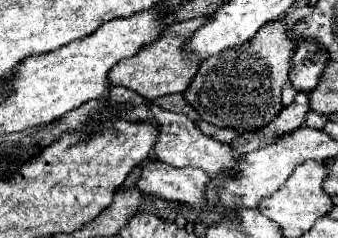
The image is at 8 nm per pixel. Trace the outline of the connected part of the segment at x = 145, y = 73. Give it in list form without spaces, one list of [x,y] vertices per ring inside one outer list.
[[[194,18],[188,22],[176,22],[172,26],[166,26],[158,40],[150,42],[150,46],[142,46],[142,50],[138,50],[138,54],[134,58],[126,58],[126,60],[118,62],[118,66],[114,66],[114,70],[110,72],[110,84],[130,88],[150,100],[154,100],[158,96],[174,94],[174,92],[184,92],[184,88],[194,78],[200,62],[194,56],[186,58],[182,54],[182,42],[186,42],[186,38],[190,38],[194,34],[194,30],[198,26],[202,26],[204,22],[206,22],[206,18]]]

